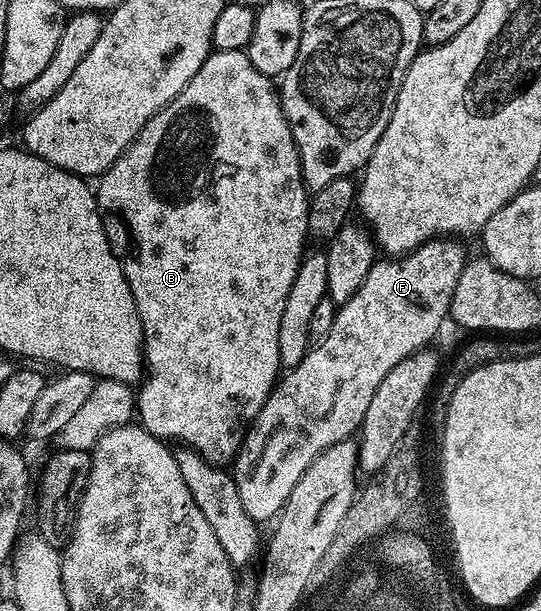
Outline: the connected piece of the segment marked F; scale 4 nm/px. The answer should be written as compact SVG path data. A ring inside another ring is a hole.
M437 238L428 240L407 256L377 259L370 274L366 274L366 282L358 286L358 294L337 307L330 334L326 334L324 340L313 343L296 368L283 373L262 410L249 424L248 433L244 435L240 451L230 468L238 494L242 497L242 506L252 520L271 521L279 516L290 498L290 490L294 490L298 478L306 474L323 448L349 439L359 429L370 407L370 398L374 398L374 390L378 390L382 378L386 378L386 374L390 374L402 358L433 343L431 340L443 326L444 320L446 324L448 307L454 294L458 275L456 244L457 241L452 238Z

